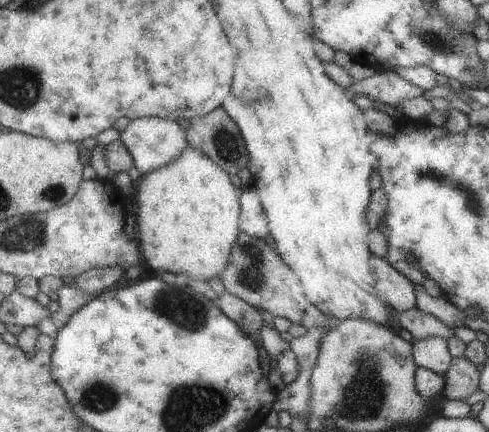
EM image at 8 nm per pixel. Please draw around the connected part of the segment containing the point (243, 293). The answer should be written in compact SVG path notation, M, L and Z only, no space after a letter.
M239 232L230 248L228 264L220 274L219 282L228 294L244 300L246 304L257 310L264 310L273 318L281 317L294 324L302 324L305 328L312 328L318 324L324 324L326 328L332 328L338 324L338 320L324 318L314 304L309 304L302 289L302 284L290 271L290 268L283 264L282 260L274 254L260 238L254 238Z

